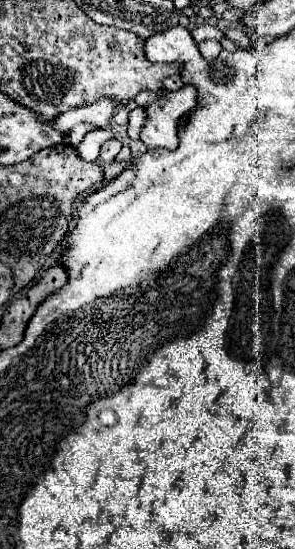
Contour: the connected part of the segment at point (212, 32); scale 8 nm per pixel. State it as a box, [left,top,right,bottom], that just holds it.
[191,24,223,44]

